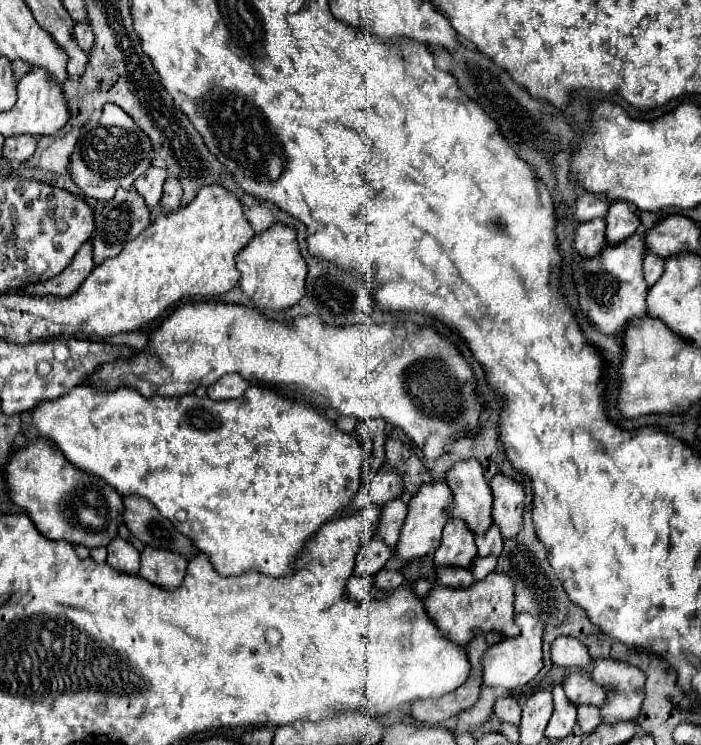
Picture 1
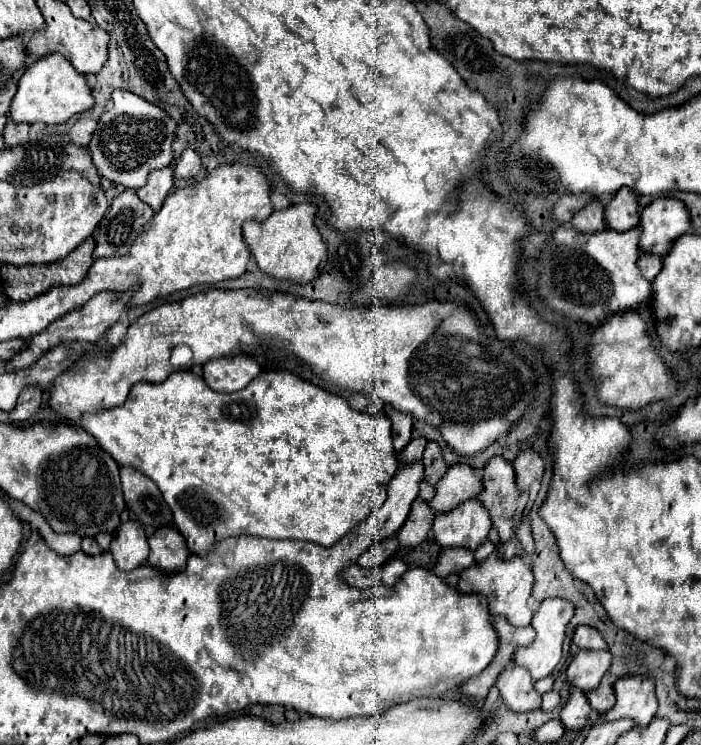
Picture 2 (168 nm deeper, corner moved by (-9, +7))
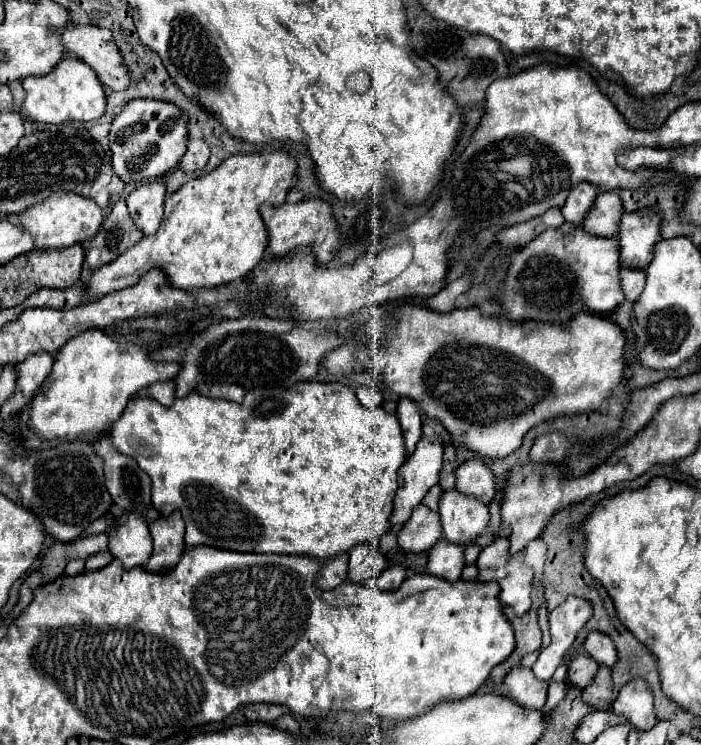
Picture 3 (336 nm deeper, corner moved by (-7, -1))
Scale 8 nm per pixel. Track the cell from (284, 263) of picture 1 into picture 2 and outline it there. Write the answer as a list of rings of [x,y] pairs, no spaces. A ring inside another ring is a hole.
[[[297,203],[285,209],[273,211],[265,221],[249,219],[243,223],[243,237],[251,247],[251,253],[259,269],[277,279],[289,279],[295,283],[309,283],[319,275],[321,263],[327,259],[327,245],[315,225],[317,205]]]

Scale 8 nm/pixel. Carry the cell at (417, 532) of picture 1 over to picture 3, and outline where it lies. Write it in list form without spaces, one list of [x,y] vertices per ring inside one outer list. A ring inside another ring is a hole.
[[[469,459],[455,469],[455,489],[461,495],[475,497],[481,503],[491,503],[495,497],[495,481],[493,473],[479,459]]]

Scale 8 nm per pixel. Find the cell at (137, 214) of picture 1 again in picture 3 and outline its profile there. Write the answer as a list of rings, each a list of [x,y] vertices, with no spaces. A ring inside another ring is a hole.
[[[119,199],[97,235],[89,243],[89,251],[85,255],[85,263],[89,269],[97,269],[101,265],[107,265],[115,261],[121,253],[125,253],[131,245],[135,245],[143,233],[139,233],[139,227],[131,219],[127,211],[125,199]]]

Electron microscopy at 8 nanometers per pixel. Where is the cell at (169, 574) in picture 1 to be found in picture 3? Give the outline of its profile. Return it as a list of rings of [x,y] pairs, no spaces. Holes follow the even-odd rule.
[[[179,511],[171,513],[171,517],[167,519],[161,517],[153,521],[149,525],[149,531],[153,537],[153,553],[147,563],[147,571],[151,573],[171,571],[179,563],[185,551],[185,543],[183,543],[185,525]]]

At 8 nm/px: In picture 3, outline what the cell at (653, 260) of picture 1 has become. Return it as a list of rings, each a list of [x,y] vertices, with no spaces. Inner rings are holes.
[[[623,267],[619,277],[621,277],[621,287],[623,287],[623,293],[625,293],[627,301],[637,301],[641,291],[643,291],[643,287],[645,287],[645,281],[647,281],[645,269]]]

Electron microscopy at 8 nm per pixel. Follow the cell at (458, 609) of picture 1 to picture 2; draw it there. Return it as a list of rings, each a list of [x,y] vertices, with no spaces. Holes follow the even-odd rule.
[[[493,551],[487,559],[473,563],[465,571],[461,571],[461,593],[483,593],[489,599],[491,615],[505,615],[507,621],[515,627],[525,627],[533,619],[533,611],[529,607],[529,595],[533,587],[533,571],[521,557],[513,557],[511,561],[501,559],[497,551]]]

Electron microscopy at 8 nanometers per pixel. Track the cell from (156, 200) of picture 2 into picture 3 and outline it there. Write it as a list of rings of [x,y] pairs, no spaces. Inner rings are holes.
[[[163,181],[141,183],[137,189],[133,189],[129,193],[129,197],[127,197],[129,213],[145,235],[151,235],[157,231],[157,227],[163,219],[163,201],[165,201],[165,183]]]

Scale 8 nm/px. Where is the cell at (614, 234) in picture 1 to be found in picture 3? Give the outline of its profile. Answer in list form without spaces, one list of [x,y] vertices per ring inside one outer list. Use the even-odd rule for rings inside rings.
[[[615,191],[597,195],[595,207],[587,213],[583,227],[591,235],[615,237],[619,233],[619,223],[623,217],[623,201]]]

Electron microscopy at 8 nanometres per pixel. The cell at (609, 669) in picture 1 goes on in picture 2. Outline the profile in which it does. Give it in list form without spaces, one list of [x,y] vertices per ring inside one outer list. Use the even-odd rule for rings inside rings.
[[[635,675],[635,677],[623,677],[615,681],[615,695],[617,703],[615,707],[603,715],[593,725],[631,717],[639,727],[647,727],[651,719],[657,713],[657,699],[655,699],[655,681],[647,675]]]

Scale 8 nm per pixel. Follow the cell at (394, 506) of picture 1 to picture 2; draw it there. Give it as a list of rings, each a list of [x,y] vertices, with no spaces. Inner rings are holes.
[[[423,499],[413,501],[411,513],[397,533],[397,541],[403,547],[415,547],[415,545],[423,543],[427,539],[429,529],[431,529],[433,517],[435,517],[435,511],[429,507],[427,501],[423,501]]]

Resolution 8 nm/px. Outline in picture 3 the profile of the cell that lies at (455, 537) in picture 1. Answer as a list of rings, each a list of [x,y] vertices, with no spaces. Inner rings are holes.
[[[445,491],[439,503],[443,539],[455,545],[473,543],[489,525],[489,509],[473,497]]]

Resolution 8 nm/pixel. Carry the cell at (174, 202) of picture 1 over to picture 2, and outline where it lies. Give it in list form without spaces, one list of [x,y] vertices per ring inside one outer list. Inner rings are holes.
[[[185,147],[181,153],[177,165],[175,165],[175,177],[177,179],[191,179],[199,173],[201,169],[201,157],[193,147]]]

